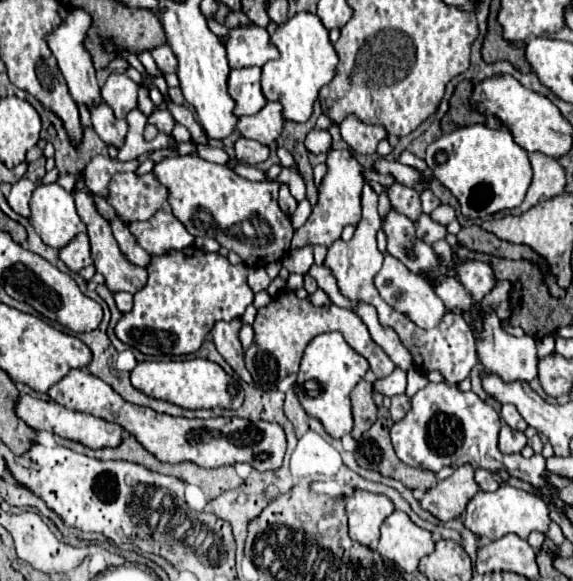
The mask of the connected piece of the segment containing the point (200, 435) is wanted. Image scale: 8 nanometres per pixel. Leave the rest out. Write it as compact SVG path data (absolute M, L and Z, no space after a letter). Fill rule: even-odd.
M75 368L59 382L49 388L49 398L57 404L77 410L83 414L91 414L103 418L107 422L115 422L125 428L129 434L137 438L137 442L149 450L161 462L177 464L177 462L195 462L201 468L219 468L235 462L247 462L255 470L277 470L283 462L285 454L285 432L279 424L271 422L251 422L243 418L175 418L167 414L159 414L151 408L135 406L125 402L109 384L101 378L93 376L87 368Z

